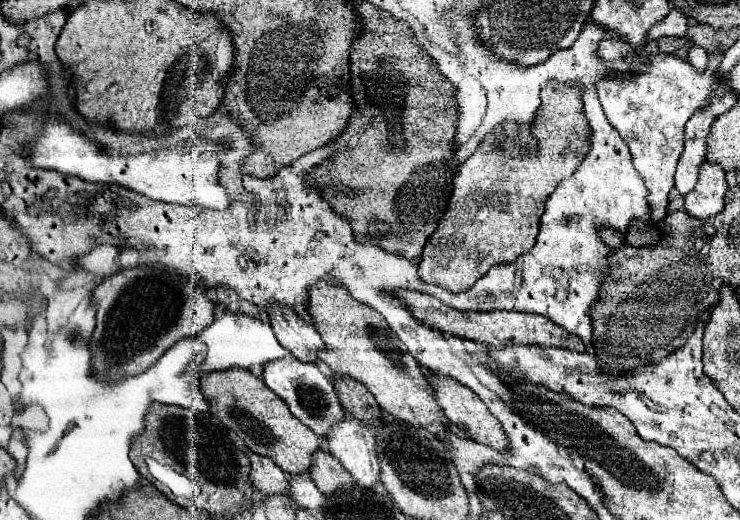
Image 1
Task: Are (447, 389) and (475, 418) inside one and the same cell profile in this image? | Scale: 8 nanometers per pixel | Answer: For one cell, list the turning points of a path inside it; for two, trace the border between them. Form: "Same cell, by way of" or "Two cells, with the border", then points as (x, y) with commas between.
Same cell, by way of (455, 410)

